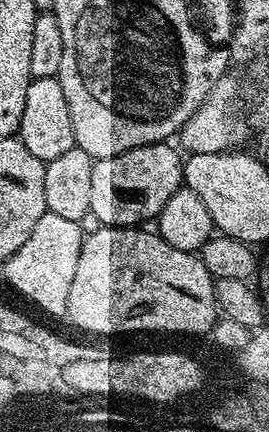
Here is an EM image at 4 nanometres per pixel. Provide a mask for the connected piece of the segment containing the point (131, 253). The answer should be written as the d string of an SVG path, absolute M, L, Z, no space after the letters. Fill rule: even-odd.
M98 227L95 233L87 232L82 238L80 263L76 263L76 275L72 275L72 291L68 291L68 307L66 308L69 320L74 320L78 329L86 333L206 333L214 329L220 317L218 300L214 294L215 278L210 276L208 267L204 267L198 253L180 251L172 247L158 236L157 232L145 233L142 227Z

